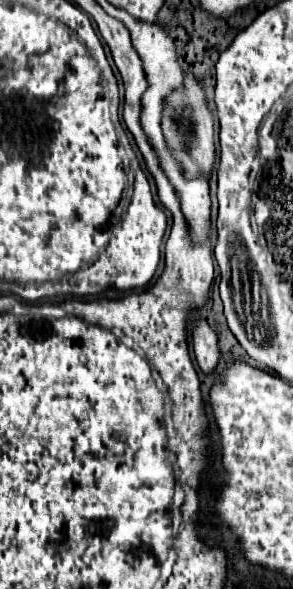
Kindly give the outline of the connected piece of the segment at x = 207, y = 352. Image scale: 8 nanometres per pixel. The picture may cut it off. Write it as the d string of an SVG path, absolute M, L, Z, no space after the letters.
M197 320L193 328L193 346L195 346L195 356L199 362L199 368L205 374L211 374L217 364L219 364L219 344L217 344L217 334L209 328L205 320Z

